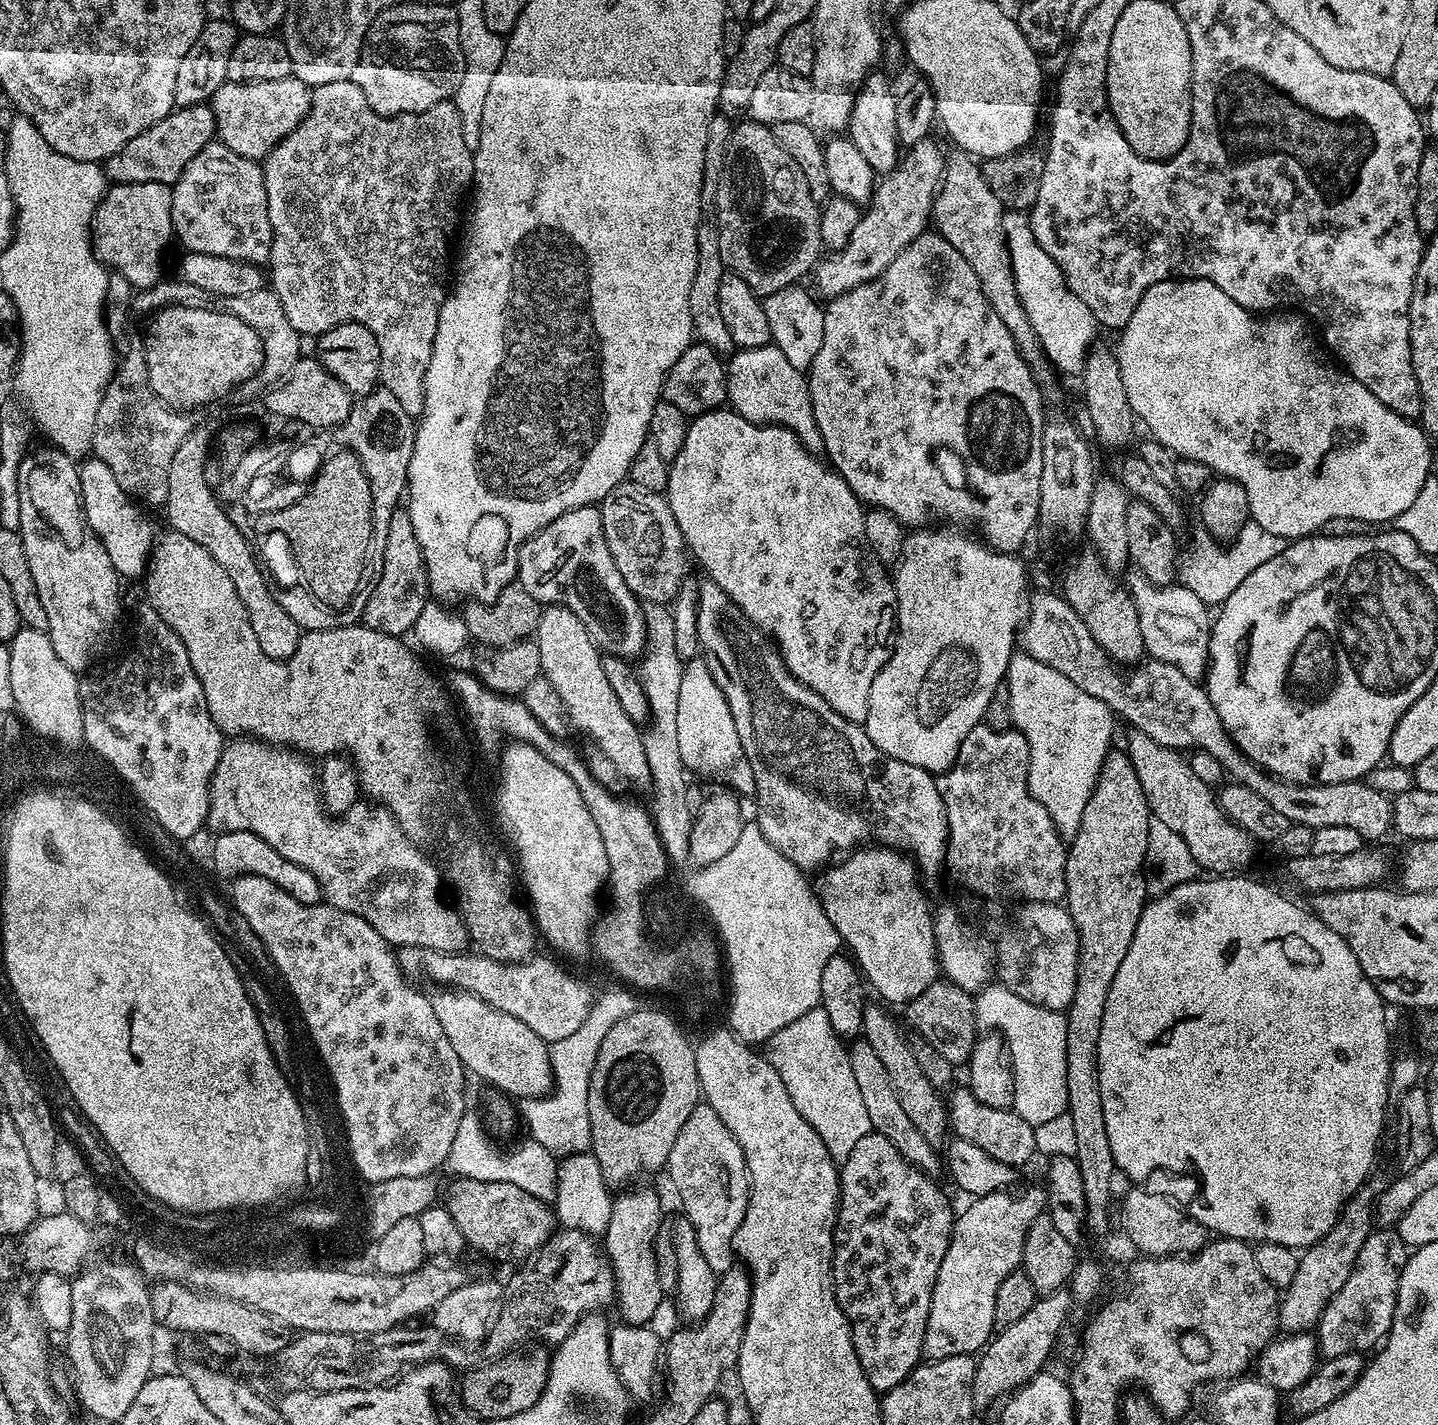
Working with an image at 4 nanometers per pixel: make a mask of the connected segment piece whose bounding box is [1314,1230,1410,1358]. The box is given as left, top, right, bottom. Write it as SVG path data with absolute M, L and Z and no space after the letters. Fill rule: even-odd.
M1374 1230L1366 1242L1362 1242L1362 1250L1358 1250L1358 1258L1354 1262L1354 1270L1350 1270L1350 1278L1346 1278L1346 1286L1330 1298L1320 1323L1314 1329L1321 1357L1351 1352L1368 1354L1387 1337L1396 1318L1398 1286L1409 1255L1408 1245L1402 1242L1396 1230Z

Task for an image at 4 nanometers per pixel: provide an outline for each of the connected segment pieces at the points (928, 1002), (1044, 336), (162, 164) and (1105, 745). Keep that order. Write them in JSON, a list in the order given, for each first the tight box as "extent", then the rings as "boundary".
[{"extent":[906,978,978,1066],"boundary":[[[938,978],[918,998],[906,1006],[908,1020],[912,1023],[918,1036],[924,1042],[938,1050],[953,1066],[964,1066],[976,1045],[978,1025],[976,1023],[976,1001],[973,993],[959,988],[947,978]]]},{"extent":[1004,211,1098,373],"boundary":[[[1005,211],[1004,233],[1008,239],[1008,257],[1012,259],[1012,276],[1016,279],[1020,305],[1026,310],[1030,326],[1034,326],[1051,367],[1061,373],[1083,373],[1084,363],[1094,344],[1092,339],[1098,333],[1096,319],[1090,314],[1086,302],[1068,289],[1054,258],[1038,246],[1031,219],[1024,212]]]},{"extent":[103,103,216,185],"boundary":[[[207,103],[190,105],[188,108],[177,107],[169,116],[150,126],[138,138],[130,138],[118,154],[103,161],[105,177],[112,184],[137,184],[138,182],[158,182],[173,185],[186,170],[188,163],[216,136],[216,119]]]},{"extent":[1006,651,1112,838],"boundary":[[[1013,651],[1008,663],[1006,689],[1008,688],[1008,712],[1012,715],[1015,731],[1021,732],[1028,743],[1028,789],[1030,794],[1046,808],[1046,814],[1054,822],[1060,835],[1071,838],[1078,834],[1078,826],[1082,822],[1082,810],[1086,810],[1086,802],[1090,802],[1090,794],[1098,782],[1098,774],[1102,770],[1102,762],[1108,757],[1112,744],[1112,709],[1106,707],[1101,700],[1094,698],[1066,678],[1058,670],[1046,666],[1046,662],[1038,662],[1038,658],[1026,653]]]}]

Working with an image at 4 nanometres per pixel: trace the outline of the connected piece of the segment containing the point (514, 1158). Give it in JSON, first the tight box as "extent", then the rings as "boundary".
{"extent":[446,1110,559,1202],"boundary":[[[466,1110],[458,1122],[457,1133],[454,1134],[446,1161],[457,1177],[482,1182],[510,1182],[539,1200],[550,1202],[555,1199],[559,1161],[553,1153],[533,1140],[526,1140],[526,1143],[514,1150],[497,1150],[487,1135],[489,1133],[481,1115]]]}

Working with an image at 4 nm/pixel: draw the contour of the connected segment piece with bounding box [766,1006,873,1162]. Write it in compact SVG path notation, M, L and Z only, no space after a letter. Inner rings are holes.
M817 1006L811 1008L810 1011L802 1014L798 1018L794 1018L789 1024L781 1024L775 1032L771 1033L767 1037L766 1043L768 1043L768 1053L766 1052L766 1059L776 1072L776 1077L782 1078L782 1087L786 1094L790 1094L790 1102L794 1106L798 1106L798 1114L802 1118L806 1118L806 1122L810 1126L814 1126L816 1133L816 1139L820 1140L824 1144L824 1151L828 1152L832 1159L837 1162L843 1162L848 1155L850 1150L854 1150L854 1145L863 1138L867 1132L873 1131L872 1123L870 1122L870 1114L866 1114L866 1105L862 1102L862 1093L858 1090L858 1082L854 1078L854 1070L850 1066L848 1061L848 1048L846 1047L845 1041L842 1037L835 1032L834 1026L831 1025L830 1018L827 1016L827 1010L823 1006Z

